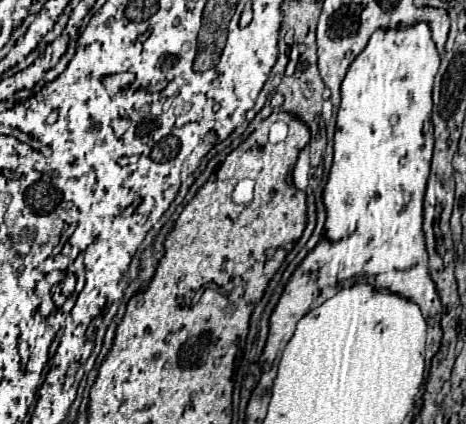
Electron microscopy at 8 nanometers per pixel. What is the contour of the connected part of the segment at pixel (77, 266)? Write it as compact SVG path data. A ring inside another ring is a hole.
M81 252L76 260L69 266L66 270L67 273L75 273L77 277L77 283L75 287L74 296L71 298L76 298L78 293L83 289L85 285L85 266L84 266L84 252Z

